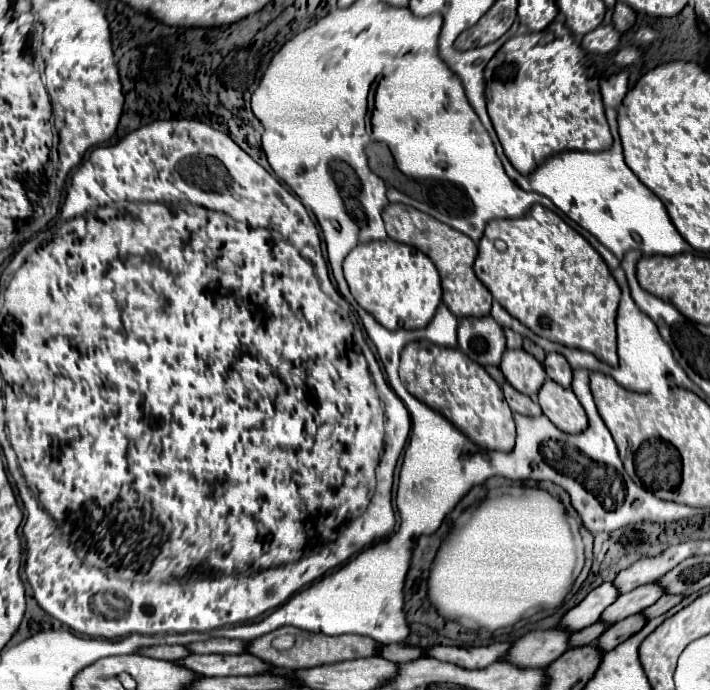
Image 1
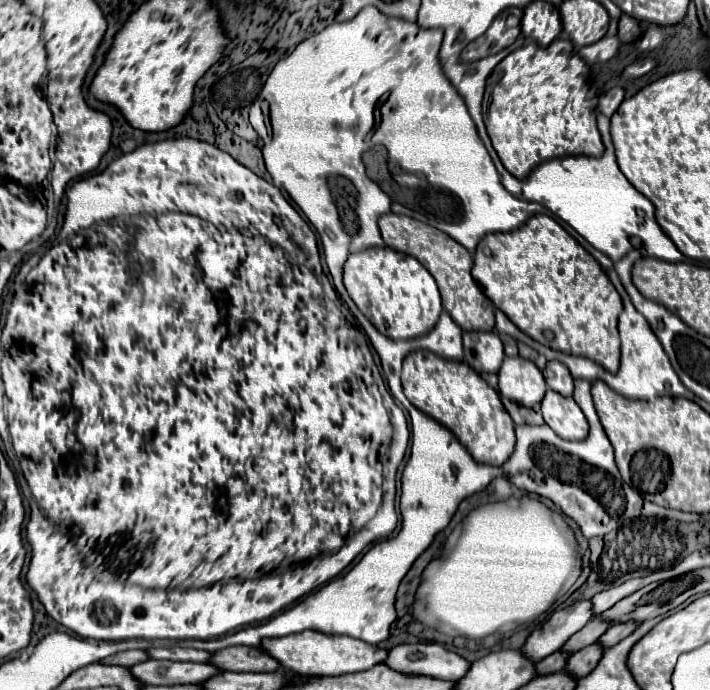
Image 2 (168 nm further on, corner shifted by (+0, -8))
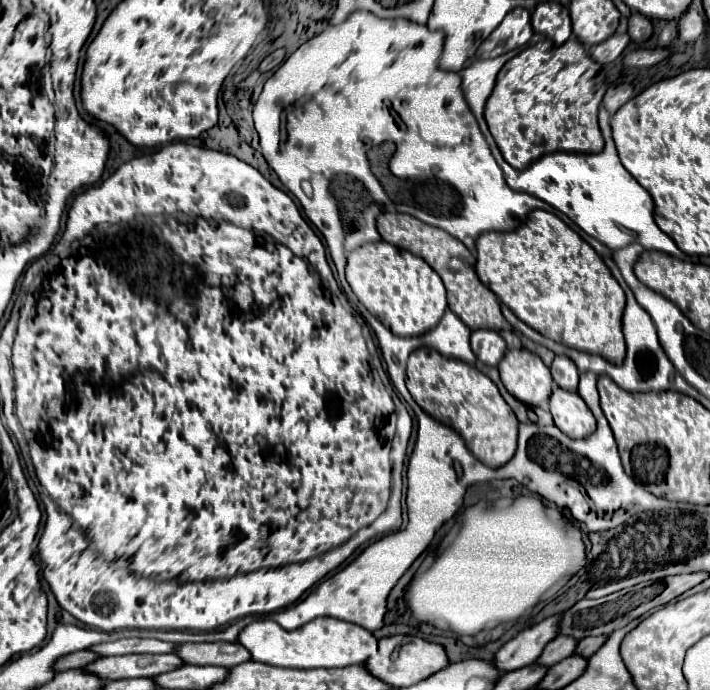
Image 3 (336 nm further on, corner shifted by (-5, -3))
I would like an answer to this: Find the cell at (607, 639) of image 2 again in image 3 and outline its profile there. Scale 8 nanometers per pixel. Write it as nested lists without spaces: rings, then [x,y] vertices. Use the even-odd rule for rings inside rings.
[[[587,637],[587,639],[583,639],[583,641],[577,643],[577,647],[575,647],[573,653],[589,659],[603,645],[603,639],[607,639],[607,637]]]

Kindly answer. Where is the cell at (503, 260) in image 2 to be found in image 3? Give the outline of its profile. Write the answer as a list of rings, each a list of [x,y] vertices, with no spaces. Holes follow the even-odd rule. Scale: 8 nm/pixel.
[[[531,211],[519,229],[511,233],[481,233],[475,247],[479,279],[523,323],[557,343],[595,353],[615,365],[623,363],[621,315],[625,293],[595,249],[557,215]]]

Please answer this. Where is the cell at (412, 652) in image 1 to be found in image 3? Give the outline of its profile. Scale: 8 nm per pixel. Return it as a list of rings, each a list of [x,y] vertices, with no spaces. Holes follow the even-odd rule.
[[[271,619],[253,621],[239,633],[237,641],[251,653],[253,661],[277,665],[277,667],[289,667],[287,663],[293,663],[297,669],[317,669],[317,667],[347,667],[347,665],[359,665],[369,655],[377,651],[377,639],[371,631],[339,621],[339,619],[313,619],[311,623],[295,629],[285,631]]]

